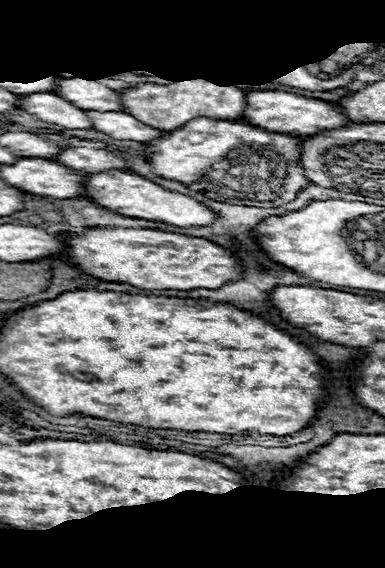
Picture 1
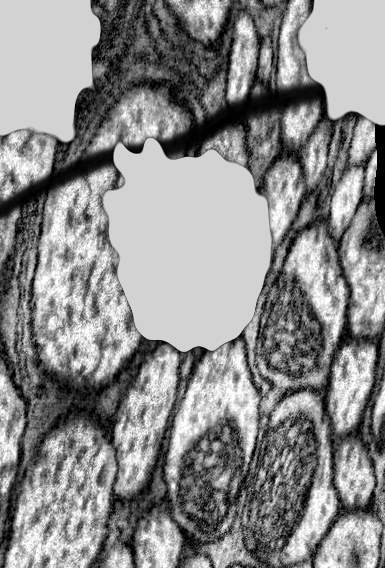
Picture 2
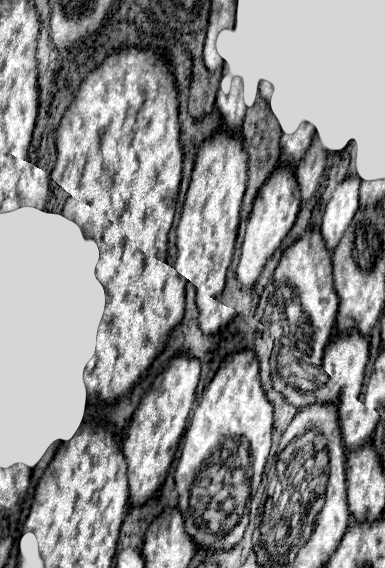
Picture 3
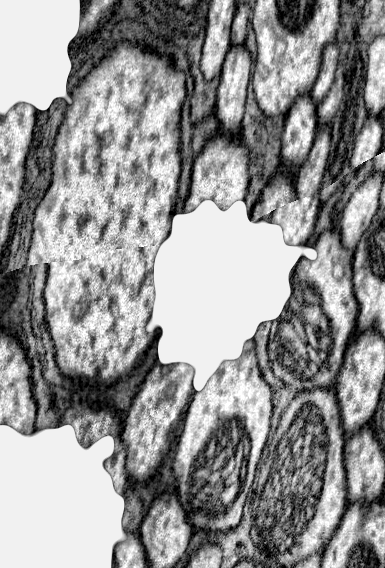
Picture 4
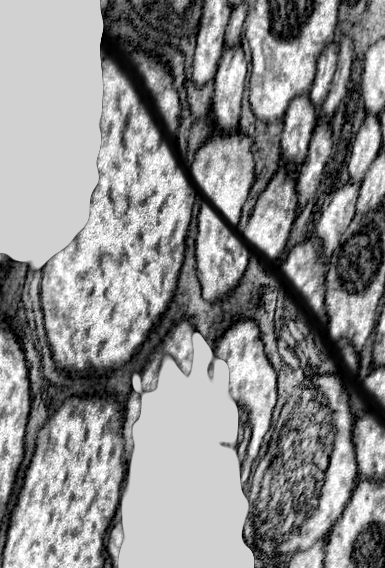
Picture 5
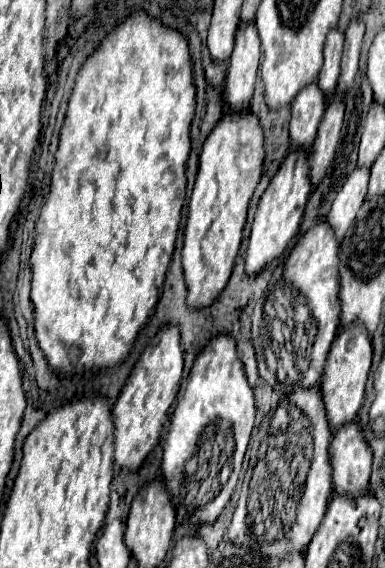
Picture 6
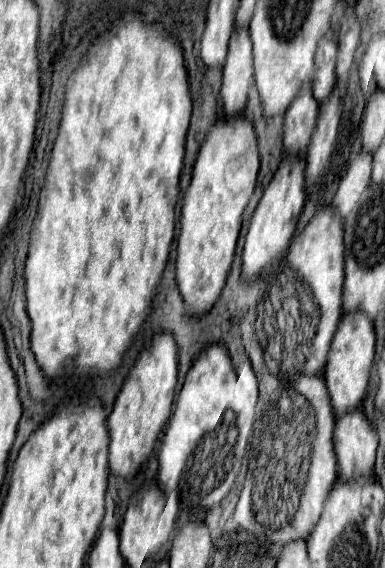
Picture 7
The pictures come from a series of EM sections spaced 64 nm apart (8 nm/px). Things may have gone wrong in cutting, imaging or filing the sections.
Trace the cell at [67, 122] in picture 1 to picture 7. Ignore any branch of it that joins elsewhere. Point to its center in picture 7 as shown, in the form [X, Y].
[378, 115]

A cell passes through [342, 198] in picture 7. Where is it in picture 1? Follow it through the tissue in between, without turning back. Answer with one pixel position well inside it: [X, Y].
[119, 124]

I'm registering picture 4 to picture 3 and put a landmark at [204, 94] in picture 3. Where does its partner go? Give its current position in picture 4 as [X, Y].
[204, 107]

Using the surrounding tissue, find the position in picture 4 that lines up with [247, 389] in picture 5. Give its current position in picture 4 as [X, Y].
[240, 401]

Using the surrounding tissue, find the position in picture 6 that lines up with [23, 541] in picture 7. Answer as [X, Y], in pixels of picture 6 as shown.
[28, 530]

